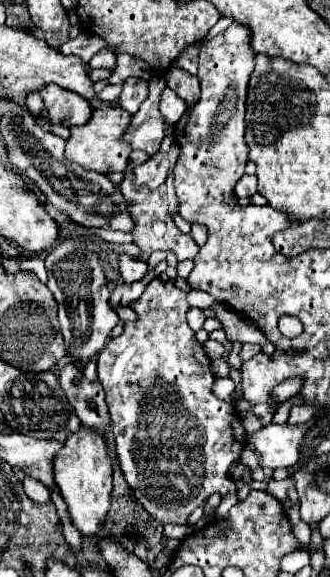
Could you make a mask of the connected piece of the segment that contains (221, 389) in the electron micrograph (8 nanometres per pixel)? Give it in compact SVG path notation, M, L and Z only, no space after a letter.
M215 378L213 382L213 394L217 394L217 398L229 402L233 408L237 408L237 402L233 400L233 380L231 378Z

